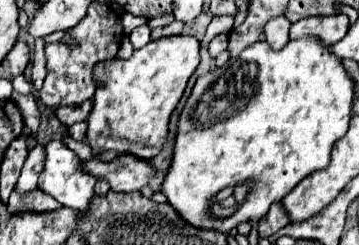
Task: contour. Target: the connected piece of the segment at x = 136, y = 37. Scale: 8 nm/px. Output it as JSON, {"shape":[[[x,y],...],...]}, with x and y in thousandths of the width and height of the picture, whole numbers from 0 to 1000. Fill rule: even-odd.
{"shape":[[[393,102],[393,110],[370,118],[370,127],[365,127],[365,143],[359,143],[359,159],[365,159],[370,192],[376,192],[376,200],[404,192],[404,184],[415,176],[415,135],[421,135],[421,118],[415,118],[409,102]]]}

